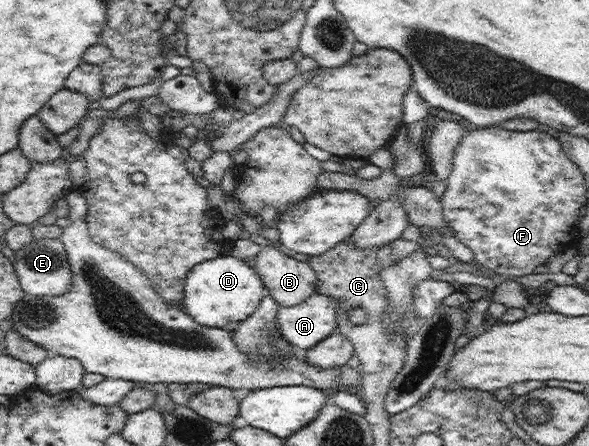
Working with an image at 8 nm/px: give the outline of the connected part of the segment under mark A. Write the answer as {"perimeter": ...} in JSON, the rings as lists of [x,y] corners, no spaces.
{"perimeter":[[[313,292],[303,303],[294,306],[279,305],[277,324],[280,336],[302,353],[306,352],[337,331],[338,307],[336,299],[318,292]]]}

